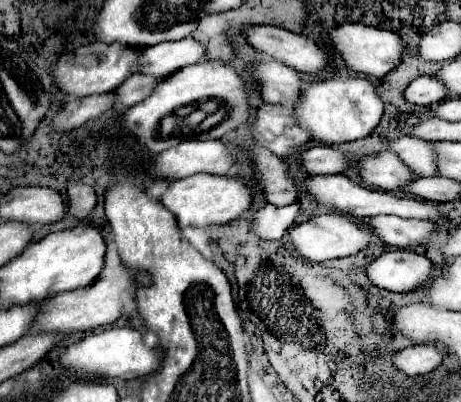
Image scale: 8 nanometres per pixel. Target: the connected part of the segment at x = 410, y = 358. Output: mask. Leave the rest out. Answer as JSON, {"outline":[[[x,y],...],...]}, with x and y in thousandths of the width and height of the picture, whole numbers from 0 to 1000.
{"outline":[[[900,858],[857,878],[848,898],[870,928],[900,938],[900,933],[935,928],[957,903],[957,893],[961,883],[948,868],[948,858]]]}

